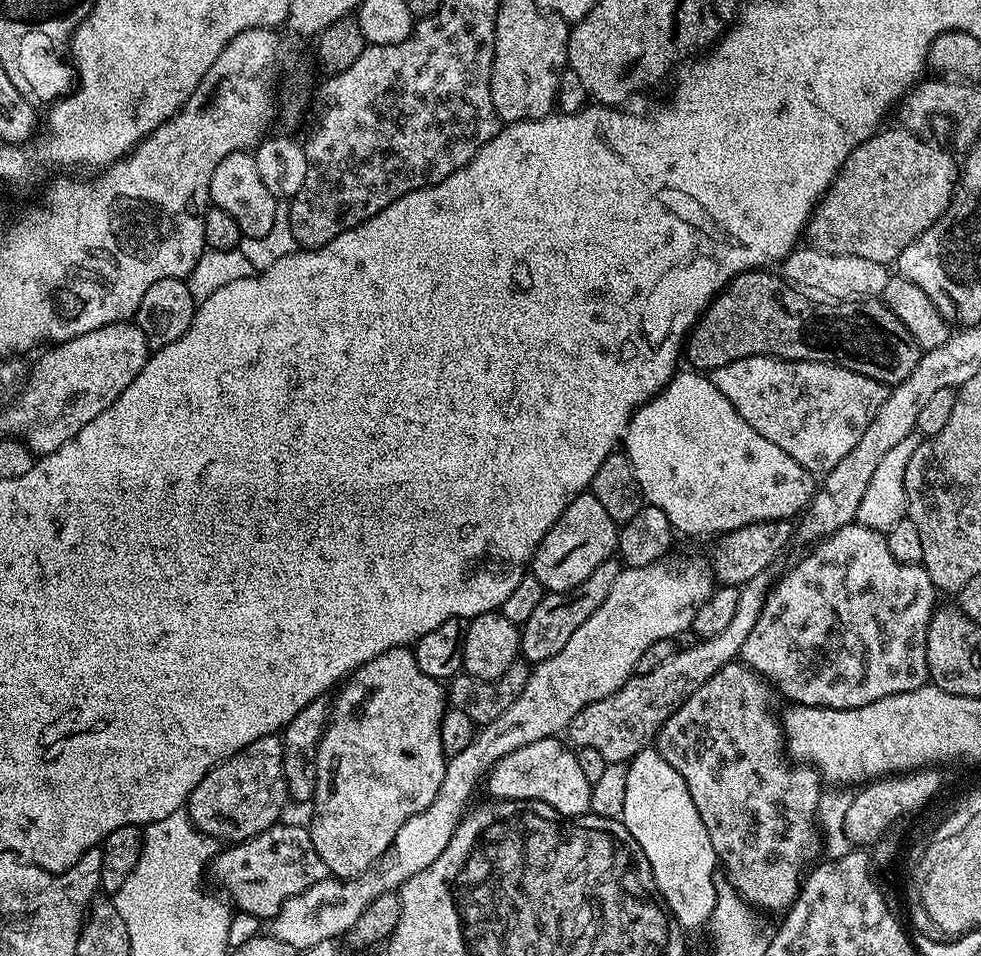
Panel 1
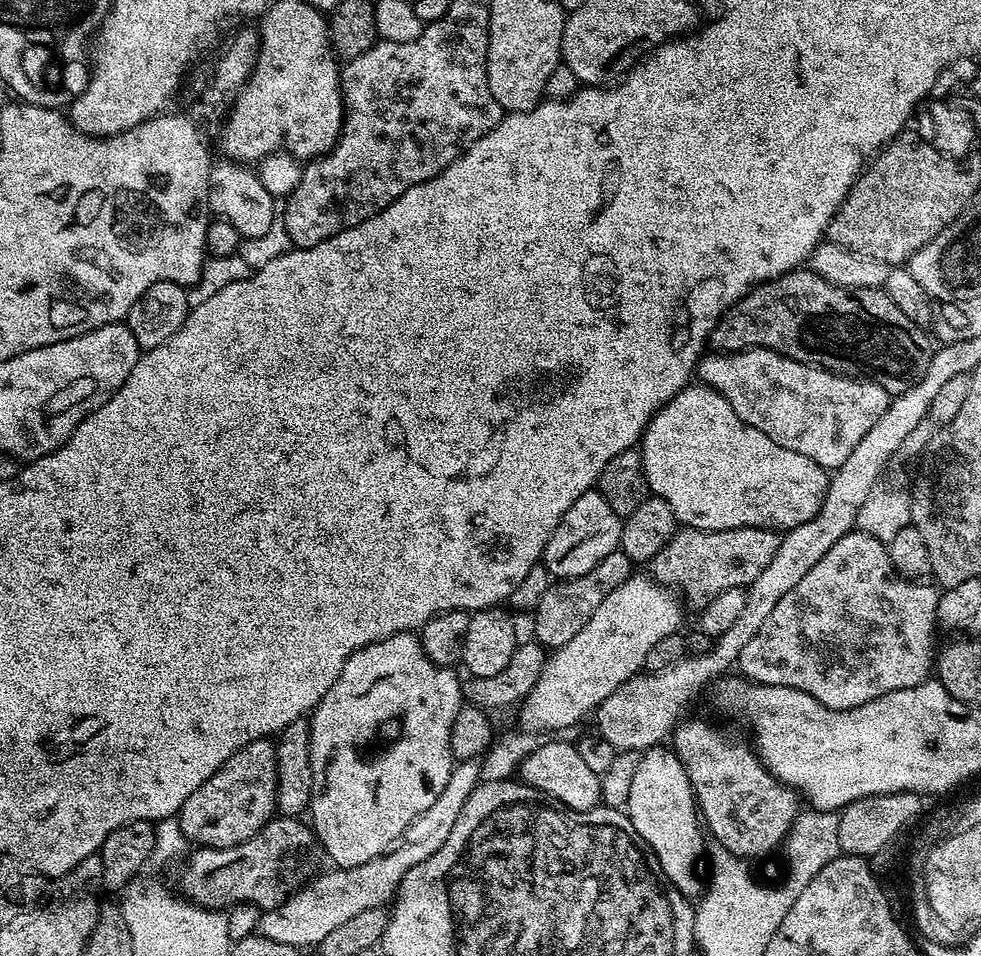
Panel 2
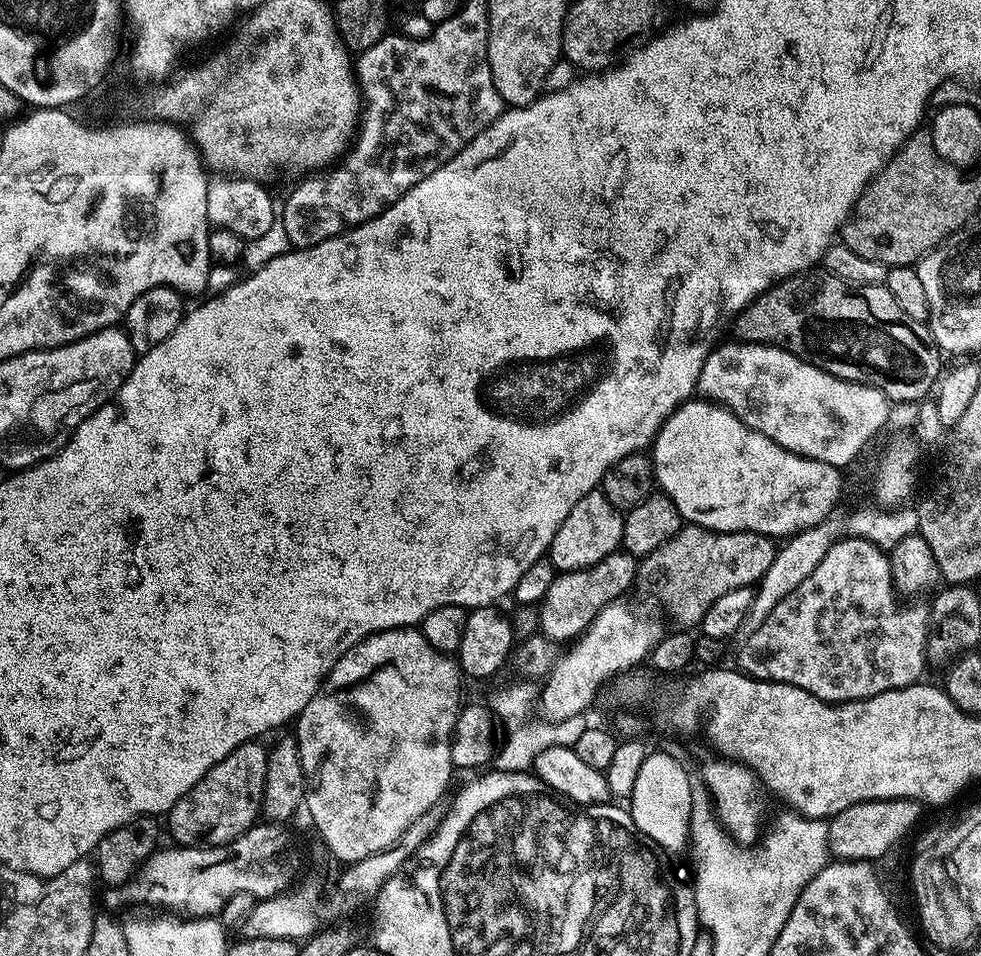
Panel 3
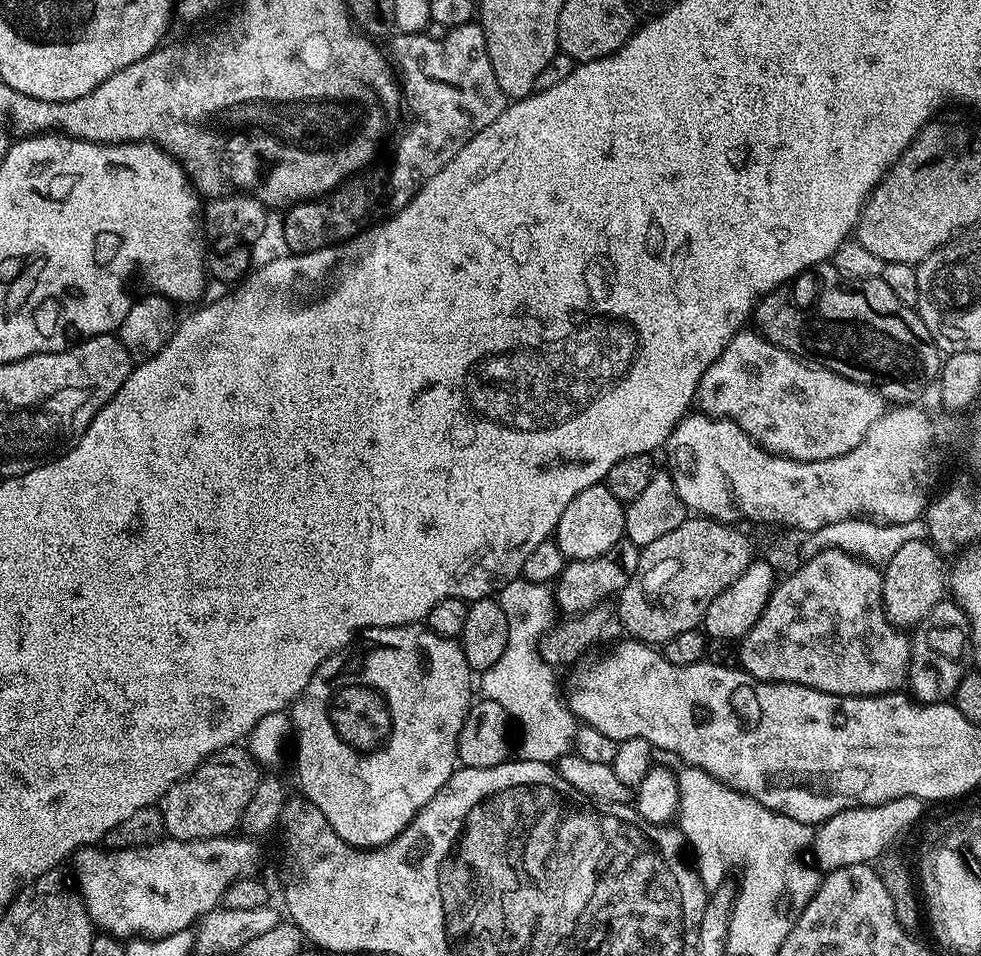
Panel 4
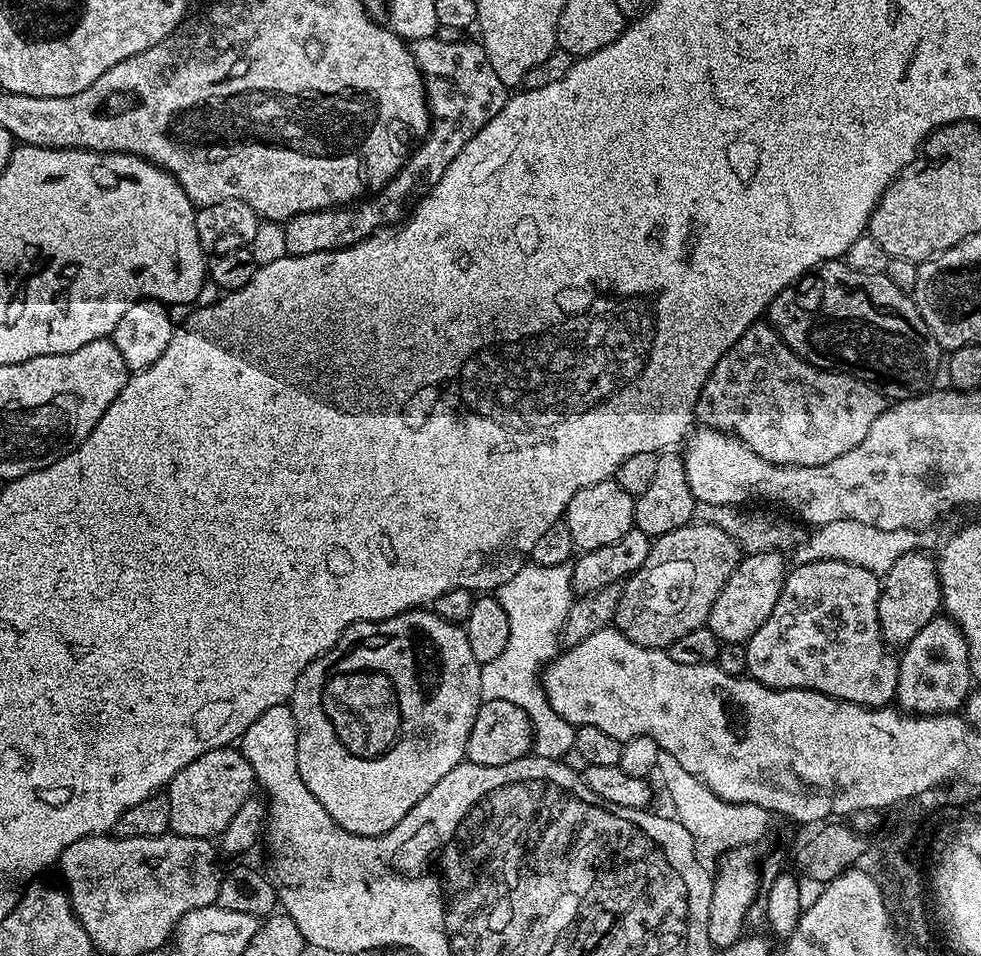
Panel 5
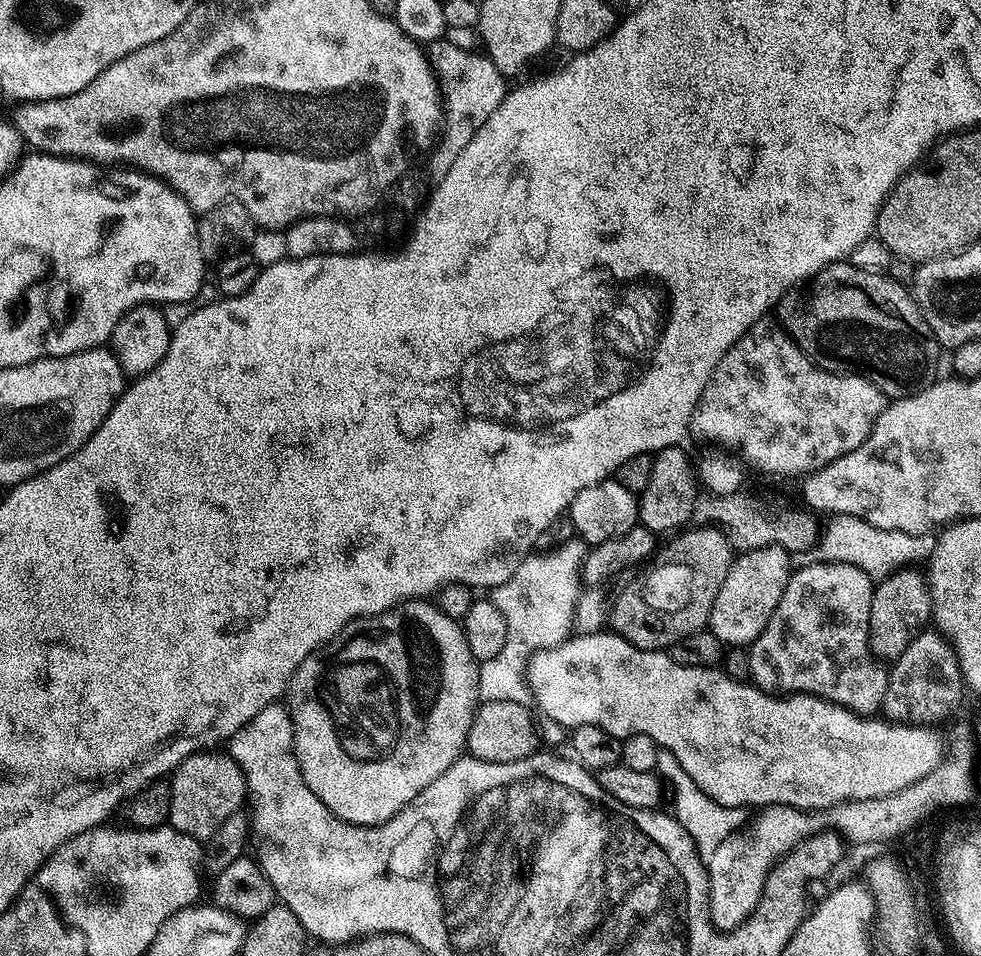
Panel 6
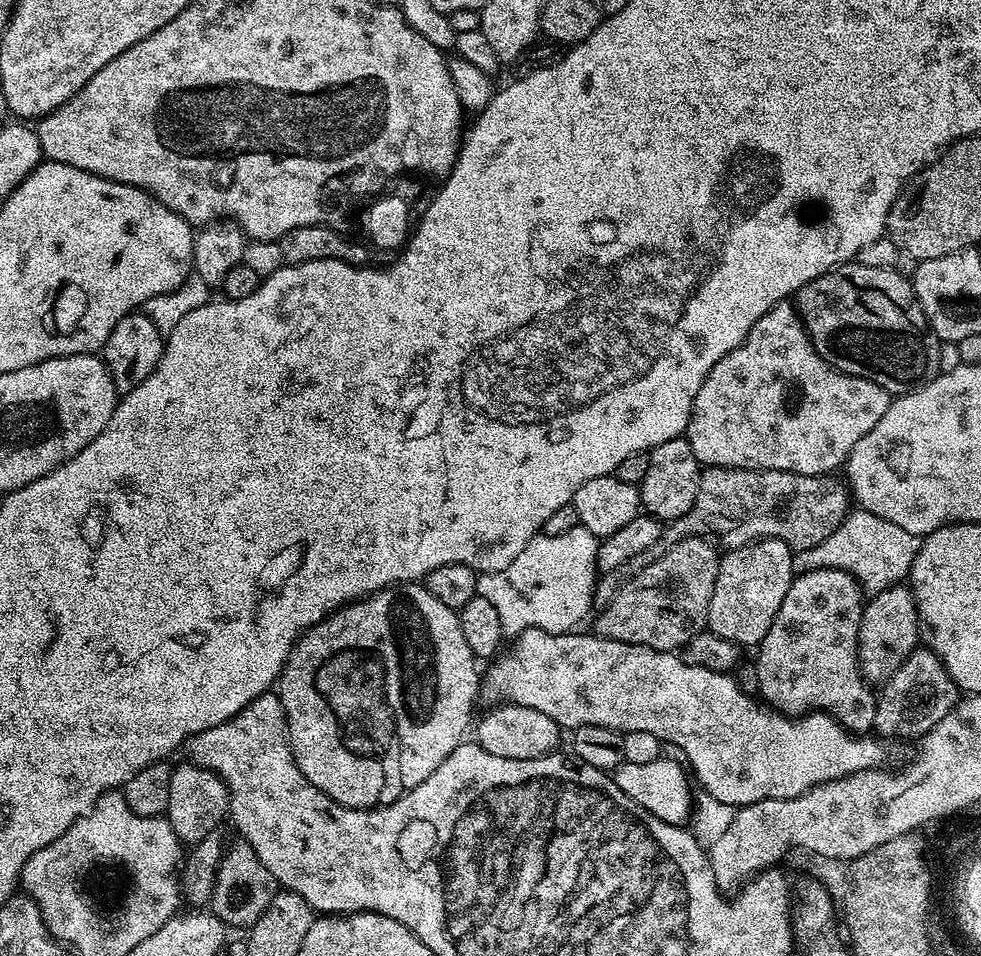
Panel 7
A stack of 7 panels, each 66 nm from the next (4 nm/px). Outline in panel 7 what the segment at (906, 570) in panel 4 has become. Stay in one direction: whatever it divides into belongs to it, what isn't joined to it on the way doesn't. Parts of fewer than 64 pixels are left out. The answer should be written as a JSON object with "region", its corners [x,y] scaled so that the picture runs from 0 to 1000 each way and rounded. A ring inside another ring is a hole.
{"region":[[[920,610],[912,611],[892,620],[882,631],[881,641],[875,659],[875,688],[877,704],[890,718],[900,717],[924,692],[928,683],[933,682],[938,669],[938,647],[934,641],[934,629]]]}

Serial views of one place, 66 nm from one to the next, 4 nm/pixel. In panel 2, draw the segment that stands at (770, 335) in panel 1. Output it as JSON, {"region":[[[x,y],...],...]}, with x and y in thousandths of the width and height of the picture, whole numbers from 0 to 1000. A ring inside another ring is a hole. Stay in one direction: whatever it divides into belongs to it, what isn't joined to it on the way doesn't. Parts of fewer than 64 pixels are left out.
{"region":[[[815,282],[803,285],[799,289],[794,289],[792,293],[783,293],[779,297],[772,297],[767,304],[761,305],[751,318],[746,319],[734,332],[730,344],[724,353],[725,363],[728,362],[727,365],[730,368],[758,368],[761,364],[780,364],[786,368],[792,368],[795,372],[811,377],[814,381],[828,381],[832,385],[840,385],[843,389],[853,389],[856,393],[866,393],[874,397],[886,397],[895,404],[899,404],[899,408],[903,408],[907,412],[916,412],[928,408],[945,391],[948,387],[952,367],[951,353],[941,342],[930,337],[928,333],[924,333],[924,329],[919,328],[919,324],[912,320],[901,303],[895,301],[859,301],[853,297],[842,295],[832,285],[825,283],[824,289],[819,289],[818,286],[819,283]]]}

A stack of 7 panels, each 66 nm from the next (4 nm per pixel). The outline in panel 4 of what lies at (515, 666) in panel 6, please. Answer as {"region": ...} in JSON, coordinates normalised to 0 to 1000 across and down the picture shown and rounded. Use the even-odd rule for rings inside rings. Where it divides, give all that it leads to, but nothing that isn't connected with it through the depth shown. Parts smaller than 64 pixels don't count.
{"region":[[[527,605],[510,616],[508,627],[518,652],[516,680],[504,697],[488,704],[488,727],[508,734],[524,754],[528,763],[529,794],[566,800],[583,787],[589,754],[578,735],[567,729],[564,696],[550,687],[550,669],[569,644],[564,616],[559,611]]]}

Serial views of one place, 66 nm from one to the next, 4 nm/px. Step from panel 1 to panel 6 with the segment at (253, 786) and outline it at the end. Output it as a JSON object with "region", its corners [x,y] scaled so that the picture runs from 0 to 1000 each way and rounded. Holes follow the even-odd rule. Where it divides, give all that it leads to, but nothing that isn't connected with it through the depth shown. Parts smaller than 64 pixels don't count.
{"region":[[[205,785],[191,791],[174,809],[171,834],[173,847],[170,861],[186,872],[205,881],[215,880],[220,869],[234,856],[234,851],[246,848],[251,841],[249,811],[243,797],[234,789],[215,791],[212,785]]]}

